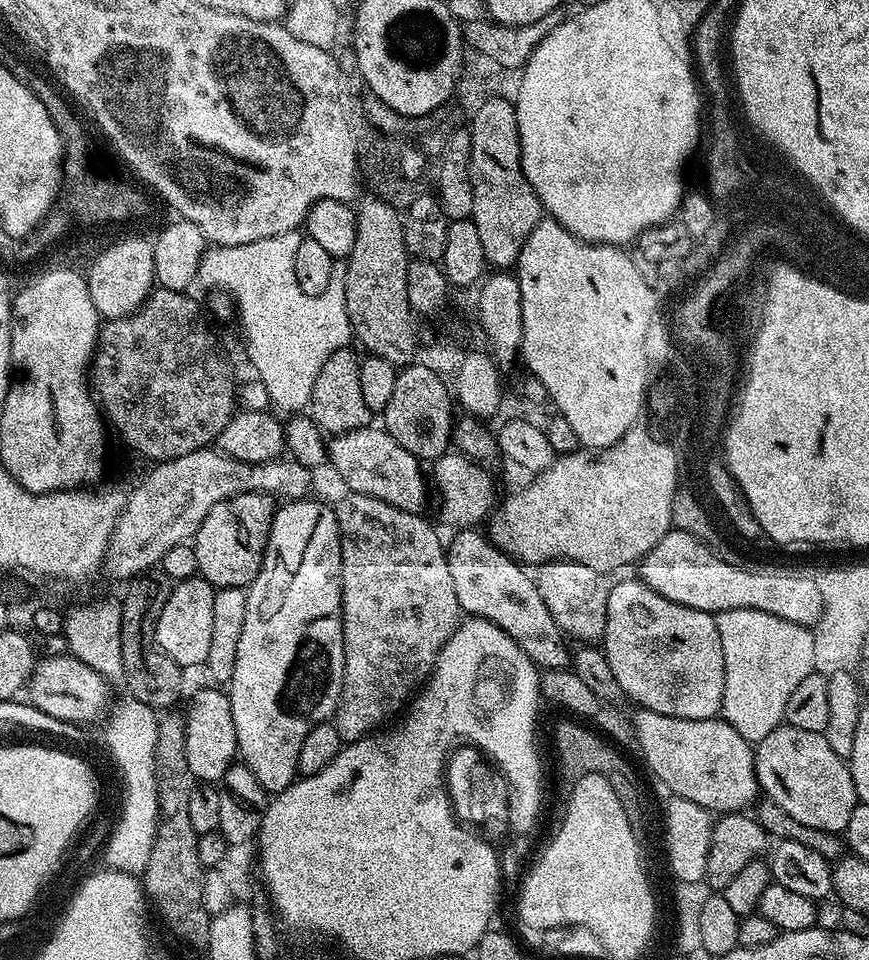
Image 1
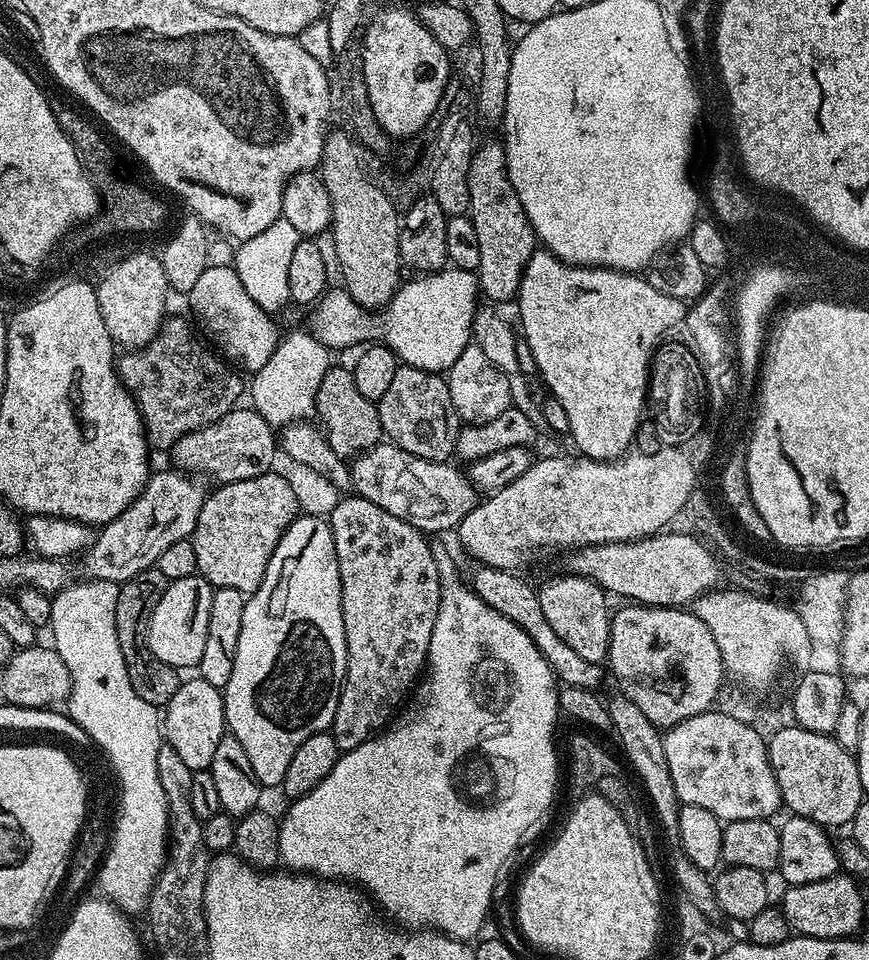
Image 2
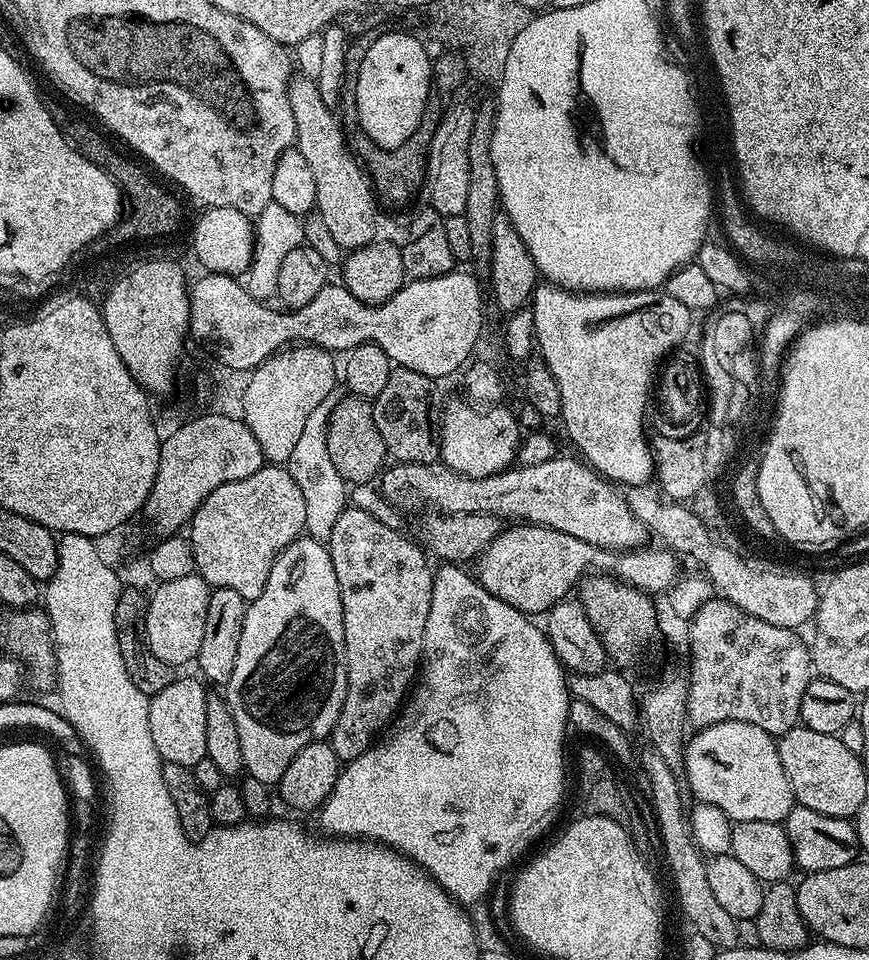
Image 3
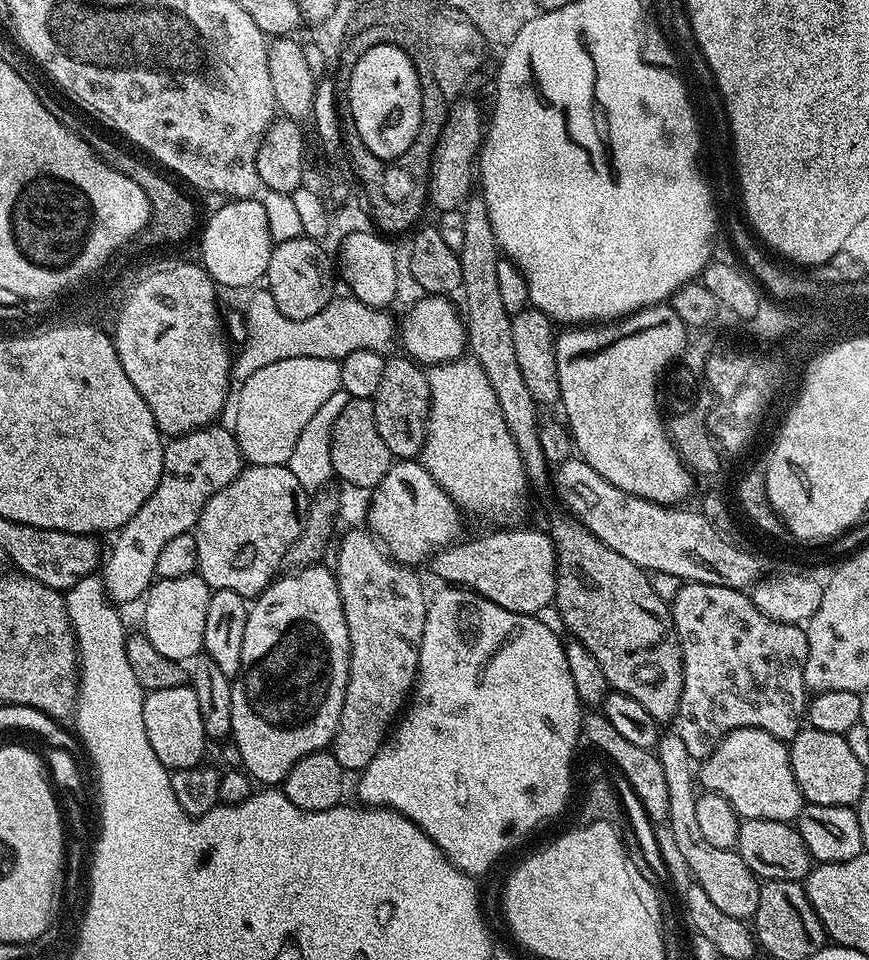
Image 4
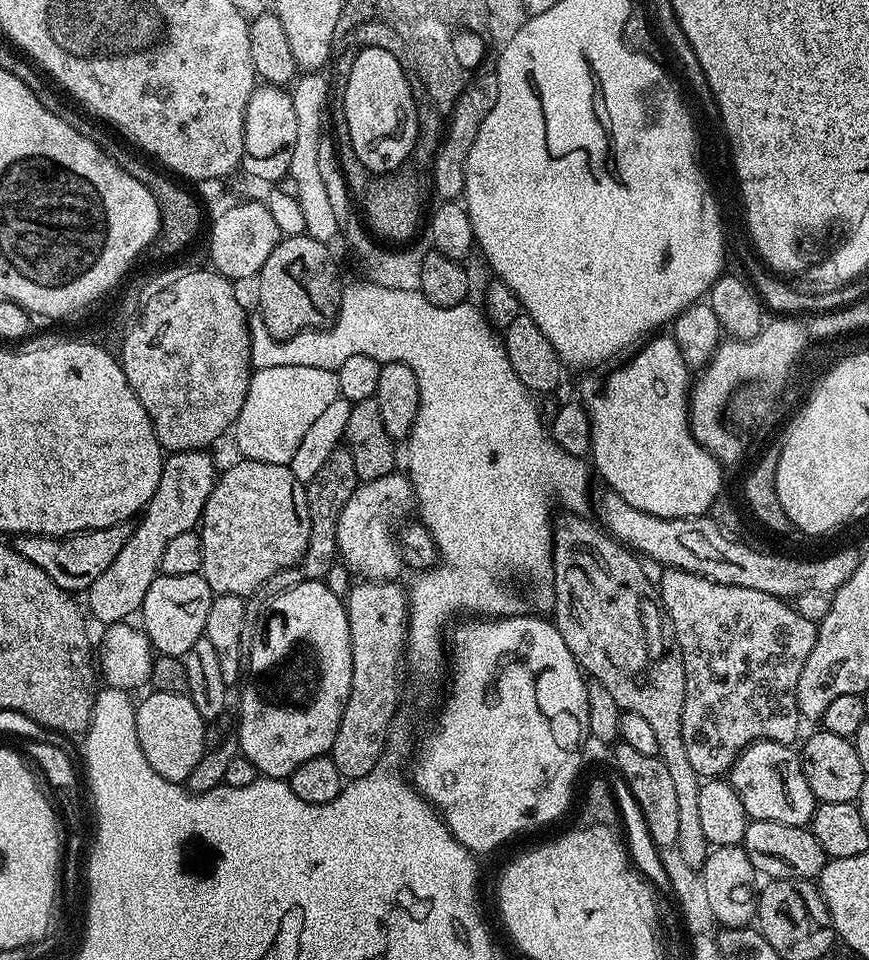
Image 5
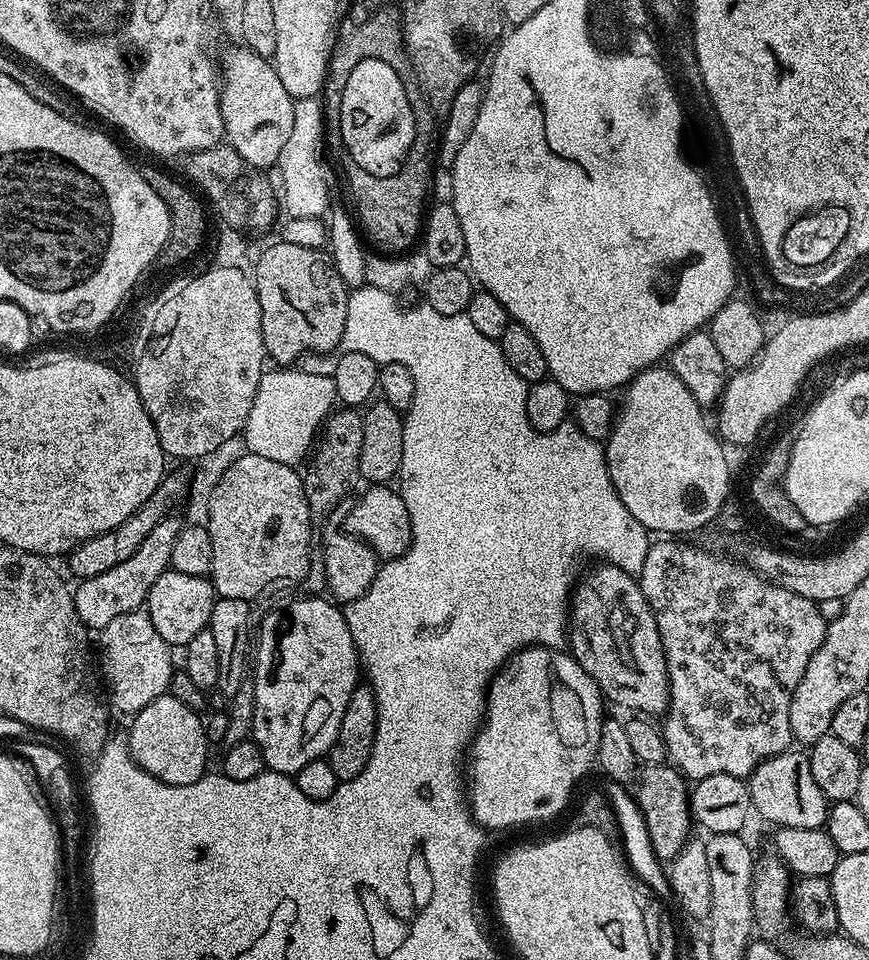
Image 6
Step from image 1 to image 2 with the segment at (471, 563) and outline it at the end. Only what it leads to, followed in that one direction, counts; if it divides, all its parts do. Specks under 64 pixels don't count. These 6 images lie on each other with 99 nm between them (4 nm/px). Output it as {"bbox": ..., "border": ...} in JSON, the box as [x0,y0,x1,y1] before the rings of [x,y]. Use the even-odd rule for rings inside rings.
{"bbox":[470,566,606,689],"border":[[[476,566],[473,569],[472,580],[470,579],[472,591],[476,592],[478,598],[482,598],[482,602],[494,606],[498,614],[510,618],[510,622],[522,626],[522,630],[530,634],[530,642],[538,646],[542,658],[546,658],[550,670],[563,687],[599,689],[598,686],[603,682],[604,676],[606,680],[605,665],[586,662],[586,658],[574,654],[574,650],[570,650],[570,646],[566,646],[566,642],[562,642],[562,638],[558,638],[558,634],[550,630],[550,622],[546,622],[546,614],[542,611],[540,593],[535,587],[532,589],[522,577],[516,576],[520,574],[507,568]]]}

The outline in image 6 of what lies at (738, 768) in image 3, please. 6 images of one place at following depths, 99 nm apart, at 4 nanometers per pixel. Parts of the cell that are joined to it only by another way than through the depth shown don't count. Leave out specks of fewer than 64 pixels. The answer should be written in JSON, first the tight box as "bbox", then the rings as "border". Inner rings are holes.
{"bbox":[746,750,830,828],"border":[[[789,750],[766,758],[746,777],[755,815],[782,828],[824,828],[828,823],[830,802],[818,790],[810,770],[808,752]],[[800,751],[800,752],[796,752]]]}

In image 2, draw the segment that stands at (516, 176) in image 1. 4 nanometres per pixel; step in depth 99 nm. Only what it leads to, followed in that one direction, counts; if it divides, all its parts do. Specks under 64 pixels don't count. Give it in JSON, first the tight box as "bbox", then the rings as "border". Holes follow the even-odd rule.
{"bbox":[468,139,538,301],"border":[[[499,139],[488,140],[485,144],[483,141],[472,153],[468,189],[472,199],[470,215],[474,222],[474,230],[478,233],[479,261],[476,272],[479,277],[479,291],[492,300],[515,301],[520,295],[520,283],[526,266],[532,255],[538,251],[538,241],[535,230],[530,226],[530,218],[526,218],[526,210],[522,208],[522,202],[508,177],[504,145]]]}

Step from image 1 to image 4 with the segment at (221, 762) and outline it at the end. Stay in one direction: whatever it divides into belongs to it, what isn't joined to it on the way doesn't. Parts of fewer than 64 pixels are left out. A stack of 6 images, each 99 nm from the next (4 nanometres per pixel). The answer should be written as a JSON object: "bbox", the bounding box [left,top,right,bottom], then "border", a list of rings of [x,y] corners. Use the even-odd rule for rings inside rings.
{"bbox":[142,683,206,768],"border":[[[187,683],[170,690],[148,692],[142,706],[142,722],[146,726],[146,738],[150,738],[150,747],[154,749],[154,754],[158,754],[158,762],[162,762],[164,768],[194,768],[204,760],[206,737],[202,730],[202,713],[198,711],[198,697]]]}

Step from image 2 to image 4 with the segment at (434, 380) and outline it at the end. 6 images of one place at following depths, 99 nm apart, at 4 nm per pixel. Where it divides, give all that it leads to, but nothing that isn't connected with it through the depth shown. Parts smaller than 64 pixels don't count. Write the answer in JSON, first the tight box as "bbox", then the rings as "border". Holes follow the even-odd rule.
{"bbox":[371,354,432,460],"border":[[[404,354],[394,357],[393,360],[392,357],[385,359],[382,383],[378,386],[376,395],[372,397],[371,402],[374,406],[374,422],[378,425],[378,434],[382,434],[382,442],[386,442],[393,458],[396,460],[417,459],[424,451],[424,439],[428,433],[428,415],[432,405],[427,371]]]}

